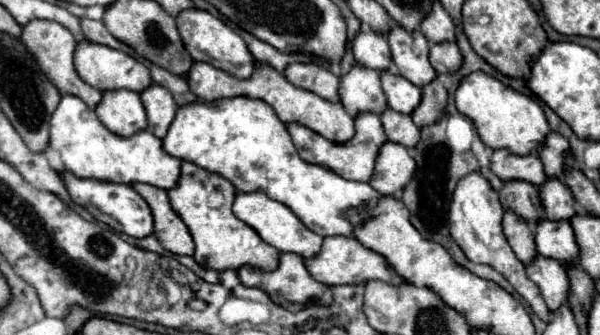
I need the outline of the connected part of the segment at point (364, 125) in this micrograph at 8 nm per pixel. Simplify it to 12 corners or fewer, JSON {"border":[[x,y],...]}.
{"border":[[372,111],[354,119],[356,135],[332,143],[300,123],[286,123],[304,161],[350,181],[372,177],[386,141]]}

